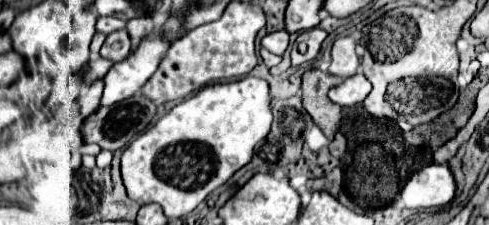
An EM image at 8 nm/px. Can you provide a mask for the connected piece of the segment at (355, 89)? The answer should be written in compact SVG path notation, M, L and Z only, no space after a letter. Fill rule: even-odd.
M357 73L349 79L345 79L341 85L333 87L329 91L329 99L341 107L351 107L361 103L371 91L371 83L367 81L367 77L363 73Z

